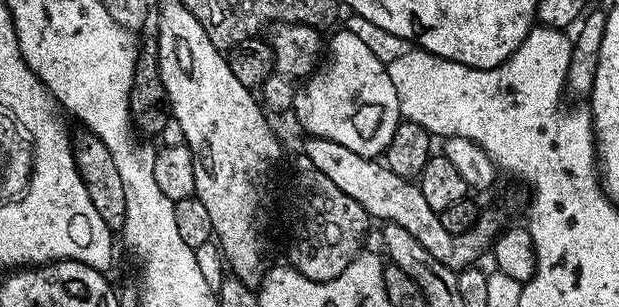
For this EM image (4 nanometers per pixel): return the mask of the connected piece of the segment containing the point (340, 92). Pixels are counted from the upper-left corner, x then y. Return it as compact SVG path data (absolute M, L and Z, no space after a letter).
M339 30L328 40L330 61L301 85L294 97L292 116L311 137L331 139L356 154L378 158L392 142L400 123L396 86L392 86L390 69L383 64L356 34Z

